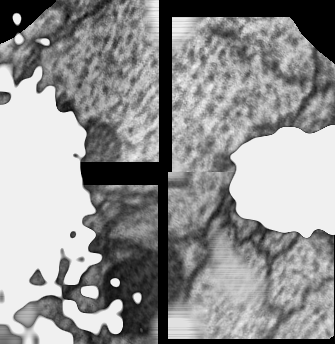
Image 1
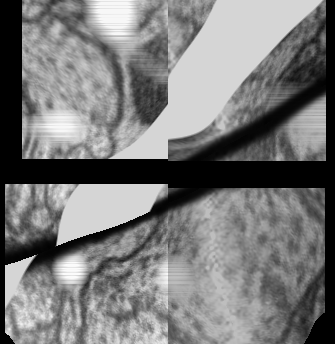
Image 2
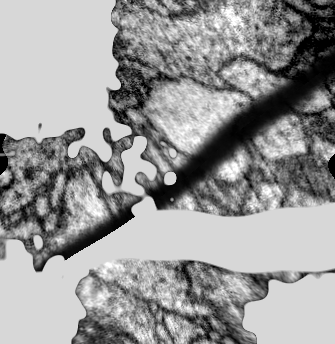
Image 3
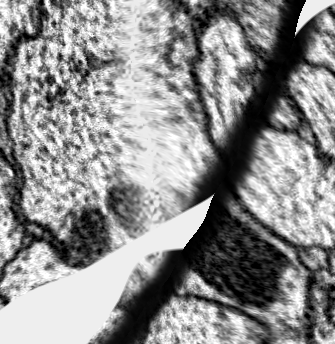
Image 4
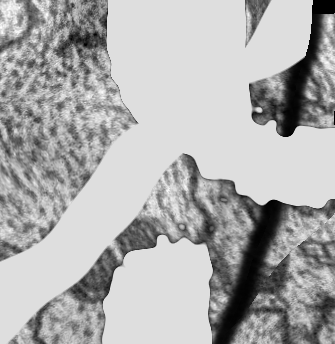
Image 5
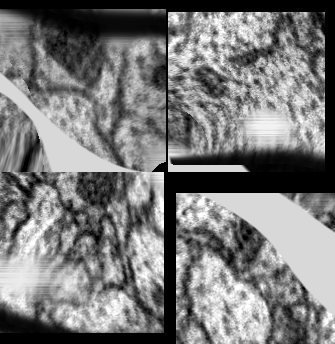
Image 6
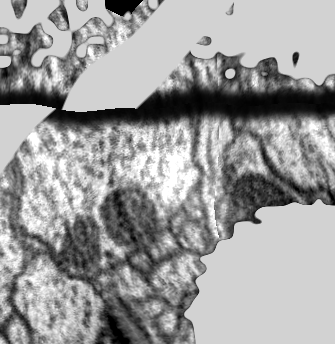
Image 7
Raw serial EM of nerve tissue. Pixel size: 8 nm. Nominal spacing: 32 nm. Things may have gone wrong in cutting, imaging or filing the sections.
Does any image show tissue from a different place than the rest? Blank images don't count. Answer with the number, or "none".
3

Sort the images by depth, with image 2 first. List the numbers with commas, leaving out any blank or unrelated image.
2, 6, 4, 7, 5, 1

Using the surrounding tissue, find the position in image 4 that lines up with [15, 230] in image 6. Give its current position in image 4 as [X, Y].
[191, 69]

